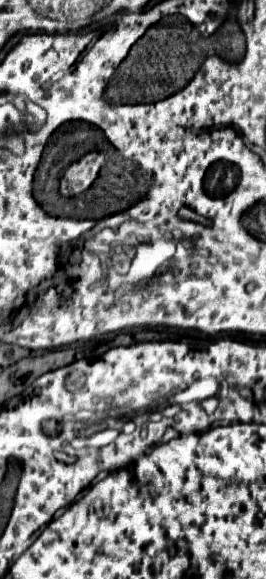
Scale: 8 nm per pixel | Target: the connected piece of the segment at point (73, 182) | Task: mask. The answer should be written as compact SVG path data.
M98 150L84 154L62 176L60 194L62 196L74 196L74 194L82 194L84 190L88 190L92 186L92 182L96 180L102 164L104 164L104 154L100 154Z

